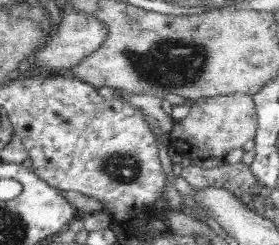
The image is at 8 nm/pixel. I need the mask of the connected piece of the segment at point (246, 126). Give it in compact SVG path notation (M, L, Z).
M241 92L191 101L192 109L187 117L175 121L169 133L172 151L180 156L188 155L206 161L208 158L224 158L234 149L242 149L258 130L257 110L253 96Z

